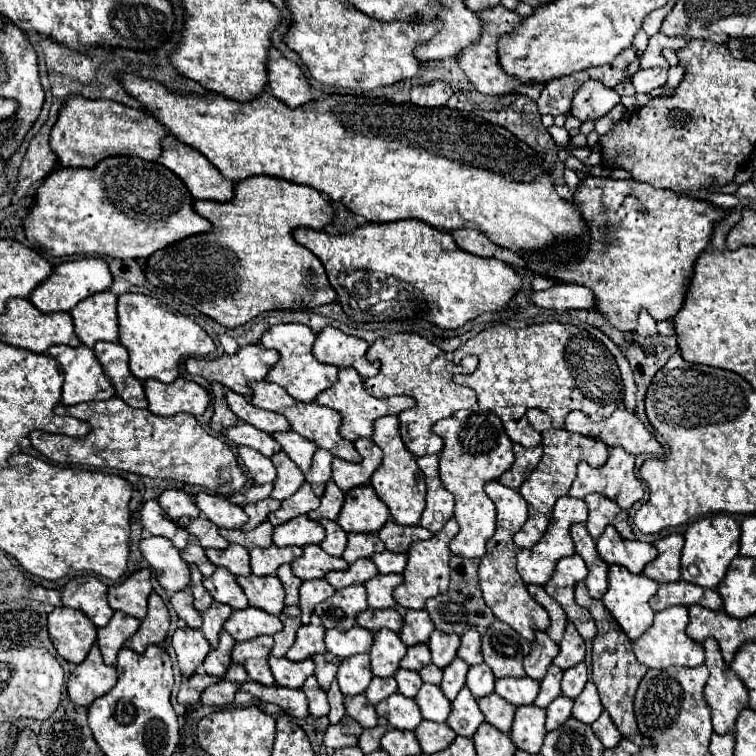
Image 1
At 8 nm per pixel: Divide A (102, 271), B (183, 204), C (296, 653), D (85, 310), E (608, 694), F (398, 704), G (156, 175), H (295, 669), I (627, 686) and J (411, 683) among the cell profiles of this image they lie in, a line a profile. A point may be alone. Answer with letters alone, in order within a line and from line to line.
A
B G
C
D
E I
F
H
J

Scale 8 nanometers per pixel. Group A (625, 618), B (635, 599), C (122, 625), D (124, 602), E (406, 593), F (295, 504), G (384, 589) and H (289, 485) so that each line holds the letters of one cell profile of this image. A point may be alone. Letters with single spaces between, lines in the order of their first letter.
A B
C
D
E
F
G
H

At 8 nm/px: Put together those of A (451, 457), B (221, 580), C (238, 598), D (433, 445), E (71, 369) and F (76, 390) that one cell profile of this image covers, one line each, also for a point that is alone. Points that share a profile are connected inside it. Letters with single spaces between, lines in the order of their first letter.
A
B C
D
E F

